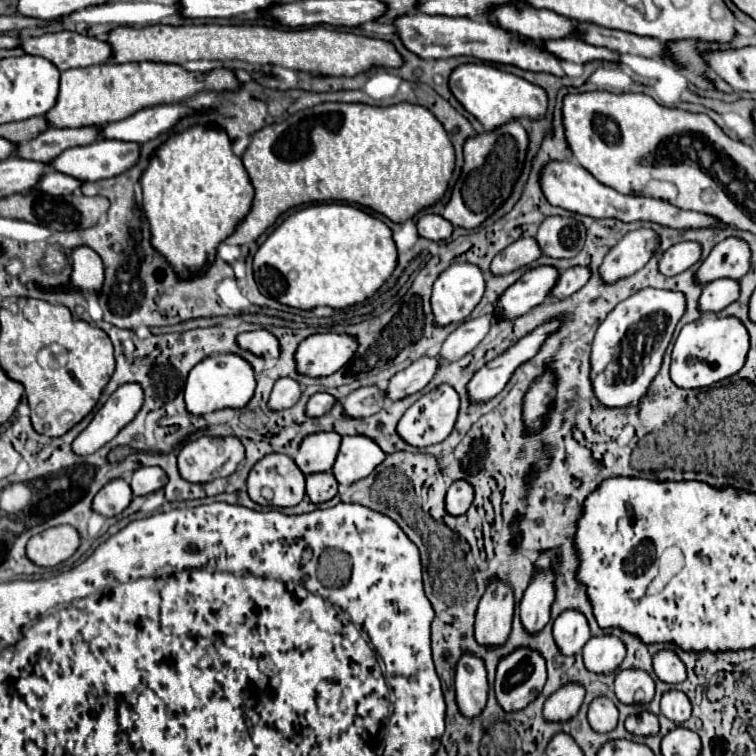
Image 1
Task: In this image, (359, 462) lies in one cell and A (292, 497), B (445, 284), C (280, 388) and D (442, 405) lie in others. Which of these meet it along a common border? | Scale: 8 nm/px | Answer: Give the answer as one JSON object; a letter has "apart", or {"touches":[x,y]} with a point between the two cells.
{"A":"apart","B":"apart","C":"apart","D":"apart"}

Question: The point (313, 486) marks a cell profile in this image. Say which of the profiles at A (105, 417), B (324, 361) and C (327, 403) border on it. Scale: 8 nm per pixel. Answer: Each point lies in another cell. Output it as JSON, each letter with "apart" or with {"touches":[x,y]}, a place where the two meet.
{"A":"apart","B":"apart","C":"apart"}

